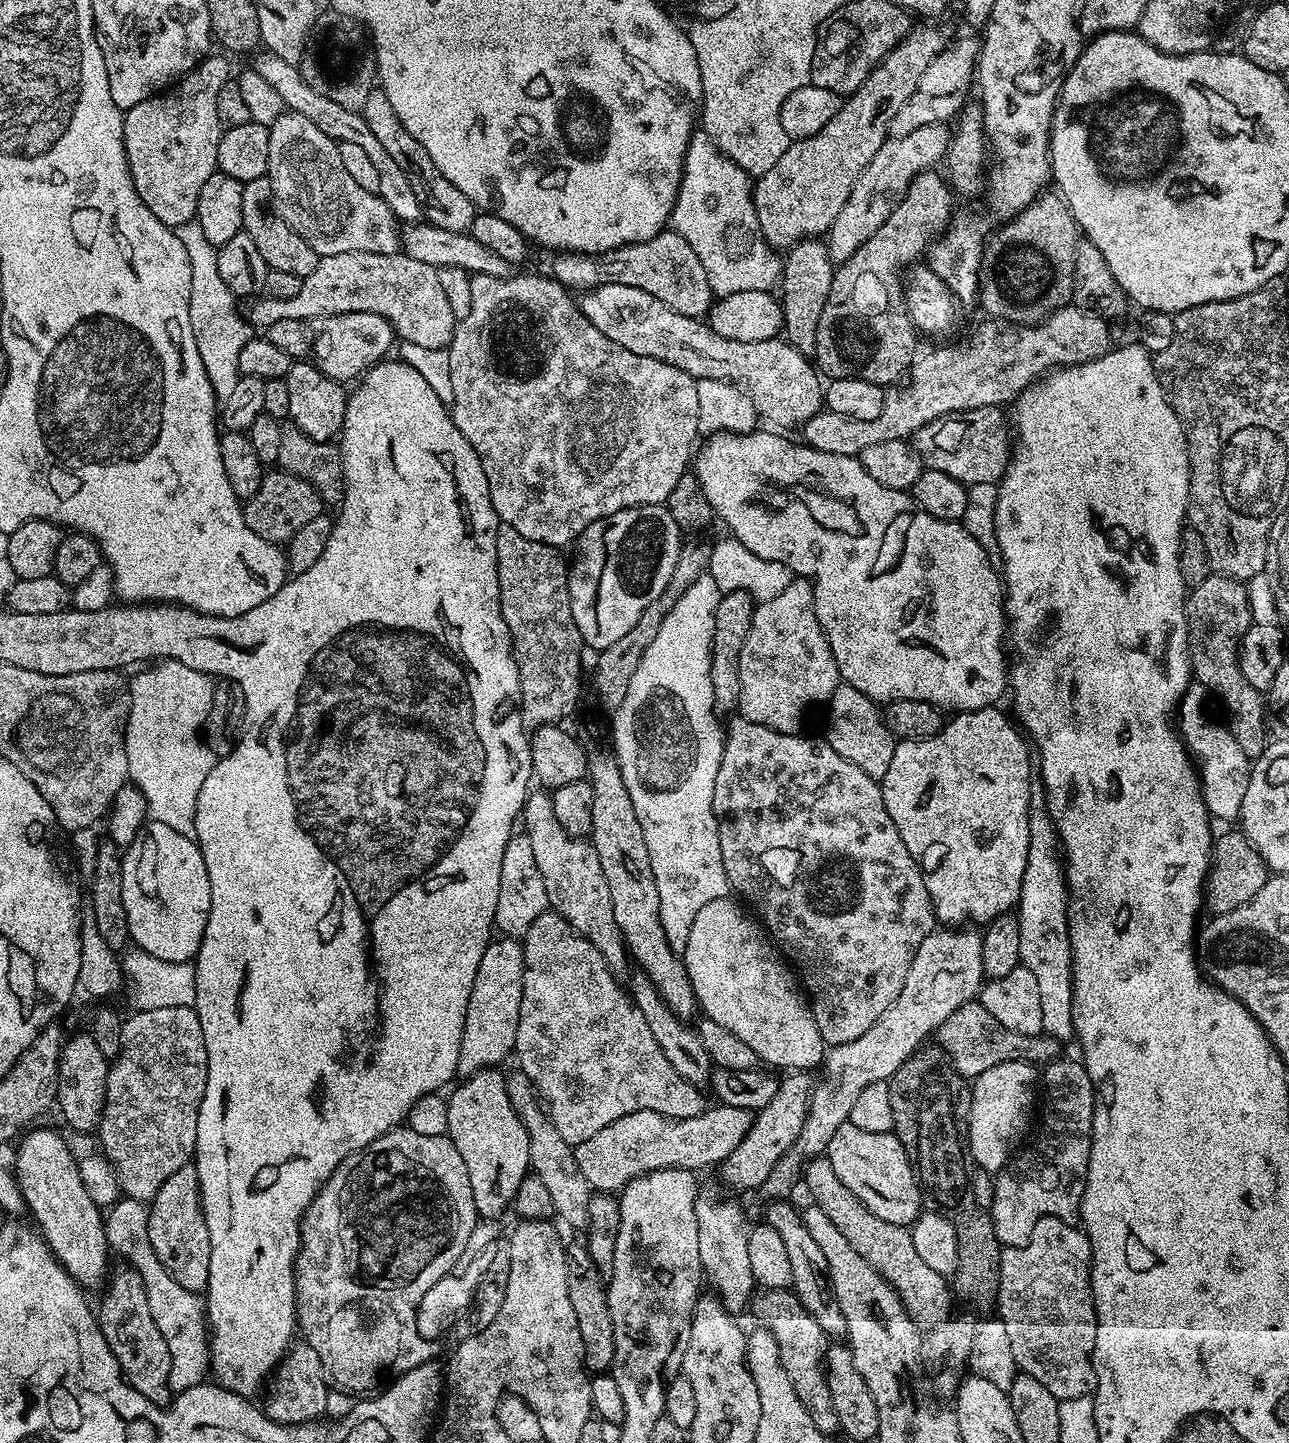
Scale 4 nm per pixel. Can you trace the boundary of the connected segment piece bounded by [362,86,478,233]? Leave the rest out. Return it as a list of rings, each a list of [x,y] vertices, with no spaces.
[[[373,87],[370,98],[366,98],[362,115],[374,138],[378,138],[378,142],[382,142],[382,146],[390,150],[390,158],[394,158],[394,162],[402,166],[402,174],[410,178],[410,190],[414,190],[414,195],[418,198],[423,219],[442,230],[467,233],[478,215],[476,204],[470,202],[470,198],[466,198],[466,194],[462,194],[462,190],[458,190],[454,182],[447,180],[438,166],[434,166],[430,154],[426,154],[418,138],[410,138],[410,130],[406,130],[406,126],[398,122],[398,114],[394,114],[394,106],[390,106],[390,98],[386,98],[383,88]]]

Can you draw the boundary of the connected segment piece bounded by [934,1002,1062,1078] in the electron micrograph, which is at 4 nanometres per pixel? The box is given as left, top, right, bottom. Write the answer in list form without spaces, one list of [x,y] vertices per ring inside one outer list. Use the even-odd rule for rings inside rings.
[[[979,1002],[963,1004],[958,1010],[954,1010],[954,1014],[950,1014],[950,1018],[946,1018],[946,1022],[936,1028],[934,1040],[940,1043],[941,1050],[952,1063],[949,1065],[961,1078],[975,1078],[990,1070],[990,1066],[1015,1060],[1026,1060],[1030,1064],[1043,1066],[1057,1059],[1062,1048],[1061,1041],[1052,1036],[1027,1036],[1014,1030],[1006,1030],[1006,1026],[1002,1026],[998,1018],[994,1018],[994,1014],[990,1014],[990,1010],[986,1010],[986,1006]]]

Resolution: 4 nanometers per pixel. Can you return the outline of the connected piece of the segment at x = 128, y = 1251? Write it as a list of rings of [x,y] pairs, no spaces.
[[[128,1197],[117,1200],[105,1215],[104,1232],[107,1234],[109,1249],[115,1255],[117,1252],[121,1261],[136,1268],[142,1278],[150,1315],[162,1332],[162,1338],[166,1338],[166,1347],[170,1350],[172,1369],[168,1384],[173,1393],[179,1394],[190,1390],[190,1386],[205,1383],[210,1372],[210,1360],[206,1355],[206,1300],[201,1293],[178,1286],[178,1282],[170,1278],[166,1266],[158,1262],[150,1246],[148,1209],[140,1200]]]

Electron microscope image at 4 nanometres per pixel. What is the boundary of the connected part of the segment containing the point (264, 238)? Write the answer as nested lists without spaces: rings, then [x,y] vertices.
[[[268,175],[262,178],[254,178],[246,182],[242,190],[242,222],[244,223],[243,232],[250,234],[250,239],[254,241],[254,246],[258,246],[258,254],[266,258],[269,268],[283,270],[290,274],[298,274],[306,277],[312,273],[314,266],[318,266],[320,256],[280,216],[279,211],[274,207],[272,198],[272,183]]]

